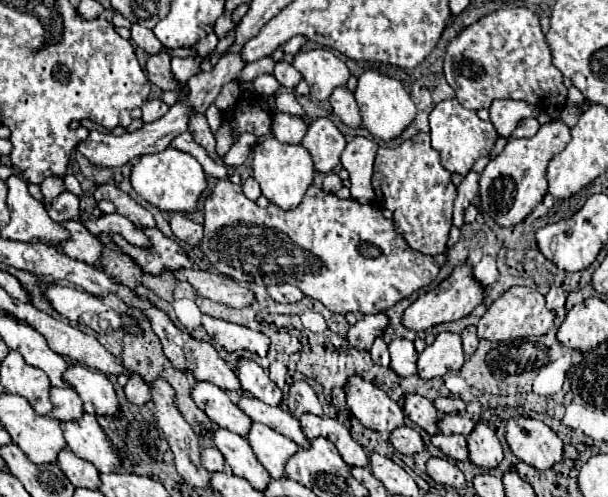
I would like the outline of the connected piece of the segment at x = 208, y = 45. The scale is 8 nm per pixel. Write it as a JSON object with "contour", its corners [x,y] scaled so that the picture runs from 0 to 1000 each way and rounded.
{"contour":[[[344,66],[337,78],[331,78],[331,82],[321,91],[321,99],[324,99],[331,111],[340,111],[340,103],[350,103],[354,91],[357,91],[357,70],[354,70],[354,66]]]}

